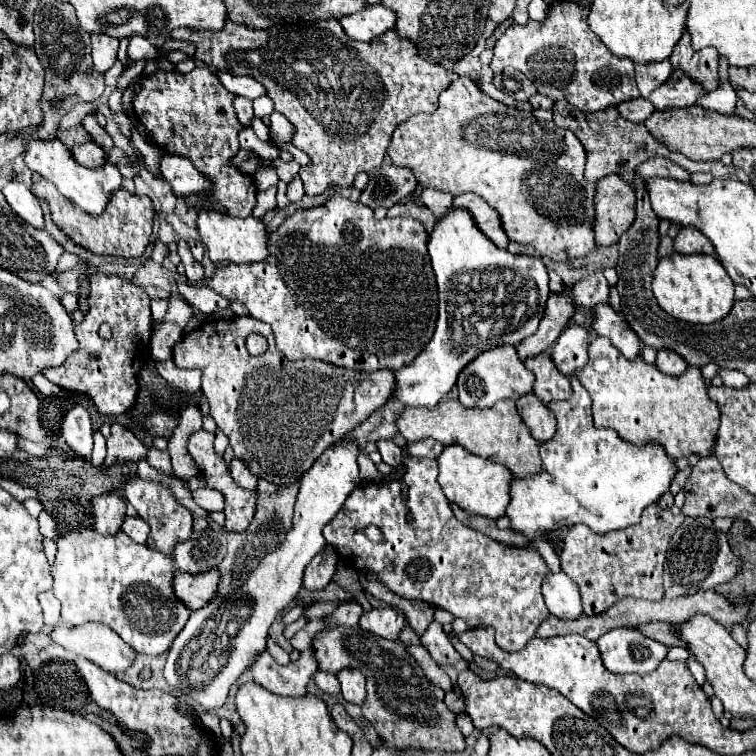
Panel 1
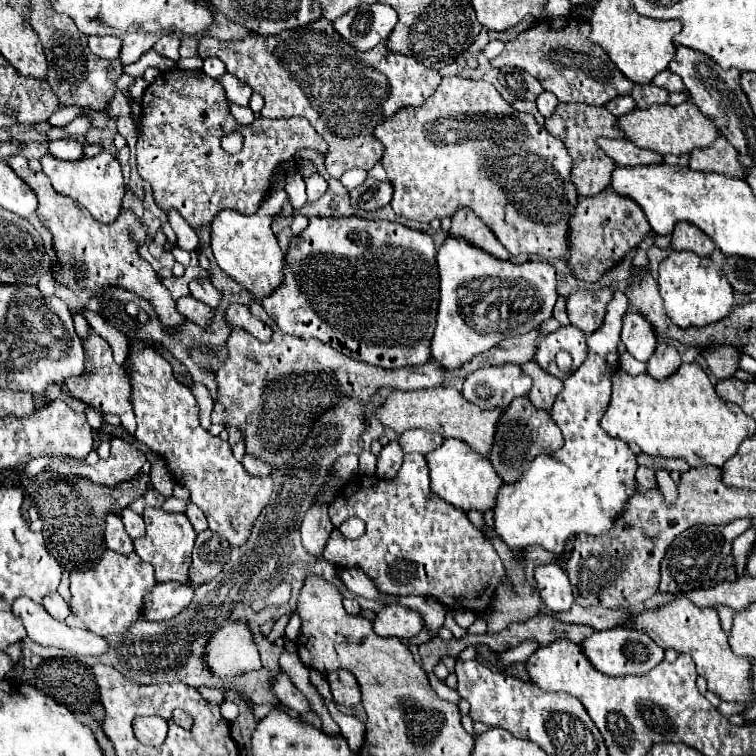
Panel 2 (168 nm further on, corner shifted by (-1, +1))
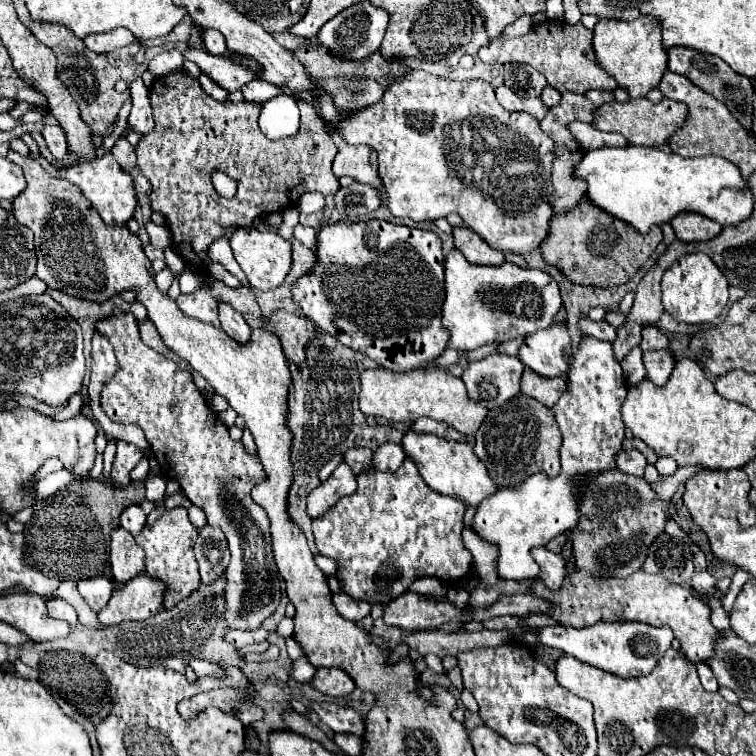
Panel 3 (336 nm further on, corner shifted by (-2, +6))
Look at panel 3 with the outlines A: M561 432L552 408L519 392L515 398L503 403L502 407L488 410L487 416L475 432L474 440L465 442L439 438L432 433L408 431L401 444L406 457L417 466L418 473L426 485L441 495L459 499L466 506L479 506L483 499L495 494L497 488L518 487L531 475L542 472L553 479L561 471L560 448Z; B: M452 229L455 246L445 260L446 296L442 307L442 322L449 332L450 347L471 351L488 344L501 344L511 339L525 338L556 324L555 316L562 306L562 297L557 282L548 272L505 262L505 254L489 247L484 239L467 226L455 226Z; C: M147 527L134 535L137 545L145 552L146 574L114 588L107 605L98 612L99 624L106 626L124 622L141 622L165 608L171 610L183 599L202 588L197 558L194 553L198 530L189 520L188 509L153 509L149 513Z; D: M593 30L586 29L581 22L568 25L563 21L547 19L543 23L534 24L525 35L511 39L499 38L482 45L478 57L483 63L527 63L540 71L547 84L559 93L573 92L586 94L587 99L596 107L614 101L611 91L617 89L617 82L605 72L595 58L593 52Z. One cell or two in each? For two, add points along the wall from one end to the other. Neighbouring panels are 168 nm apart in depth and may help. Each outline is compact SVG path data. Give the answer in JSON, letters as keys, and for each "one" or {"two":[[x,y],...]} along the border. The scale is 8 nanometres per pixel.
{"A":{"two":[[473,441],[474,454],[483,463],[488,476],[497,487]]},"B":{"two":[[454,248],[471,263],[494,265],[506,262]]},"C":{"two":[[146,574],[159,580],[164,585],[162,594],[164,607]]},"D":{"two":[[610,91],[590,89],[586,94]]}}

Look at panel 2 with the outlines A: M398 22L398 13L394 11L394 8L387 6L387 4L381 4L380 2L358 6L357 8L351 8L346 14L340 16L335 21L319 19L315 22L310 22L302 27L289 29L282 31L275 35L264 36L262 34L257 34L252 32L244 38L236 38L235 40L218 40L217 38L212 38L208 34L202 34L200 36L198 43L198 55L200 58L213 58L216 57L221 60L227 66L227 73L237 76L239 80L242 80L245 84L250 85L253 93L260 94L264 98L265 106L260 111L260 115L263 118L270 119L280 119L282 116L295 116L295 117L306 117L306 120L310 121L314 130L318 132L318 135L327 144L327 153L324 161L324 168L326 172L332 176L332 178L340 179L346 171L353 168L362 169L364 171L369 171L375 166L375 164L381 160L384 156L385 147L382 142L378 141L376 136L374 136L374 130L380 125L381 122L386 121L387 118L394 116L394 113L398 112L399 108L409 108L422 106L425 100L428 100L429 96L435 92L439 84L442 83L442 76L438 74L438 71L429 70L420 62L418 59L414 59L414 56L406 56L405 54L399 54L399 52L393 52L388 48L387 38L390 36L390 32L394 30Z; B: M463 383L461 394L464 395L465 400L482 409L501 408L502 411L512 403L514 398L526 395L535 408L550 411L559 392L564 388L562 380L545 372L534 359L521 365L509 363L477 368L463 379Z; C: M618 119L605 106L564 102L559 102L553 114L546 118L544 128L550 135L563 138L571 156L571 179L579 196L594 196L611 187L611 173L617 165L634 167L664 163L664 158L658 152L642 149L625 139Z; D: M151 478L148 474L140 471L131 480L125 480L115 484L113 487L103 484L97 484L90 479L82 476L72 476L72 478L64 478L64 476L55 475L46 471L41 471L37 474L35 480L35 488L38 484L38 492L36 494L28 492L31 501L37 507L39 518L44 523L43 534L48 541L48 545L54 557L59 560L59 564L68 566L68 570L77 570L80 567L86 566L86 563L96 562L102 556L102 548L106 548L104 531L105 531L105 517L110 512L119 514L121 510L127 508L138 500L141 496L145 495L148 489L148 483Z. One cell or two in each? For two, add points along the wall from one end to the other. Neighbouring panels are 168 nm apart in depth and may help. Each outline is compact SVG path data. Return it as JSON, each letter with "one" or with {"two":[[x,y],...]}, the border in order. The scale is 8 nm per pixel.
{"A":{"two":[[333,21],[333,29],[359,50],[371,49],[381,40],[386,40]]},"B":{"two":[[521,365],[521,369],[532,381],[527,395]]},"C":{"two":[[624,139],[601,136],[596,141],[597,145],[616,165]]},"D":"one"}

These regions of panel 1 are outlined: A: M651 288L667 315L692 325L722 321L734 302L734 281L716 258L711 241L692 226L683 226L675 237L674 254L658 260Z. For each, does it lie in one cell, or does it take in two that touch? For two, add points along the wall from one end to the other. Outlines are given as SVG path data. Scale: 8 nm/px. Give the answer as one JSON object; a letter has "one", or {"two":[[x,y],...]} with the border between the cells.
{"A":{"two":[[674,252],[703,252],[715,256]]}}

